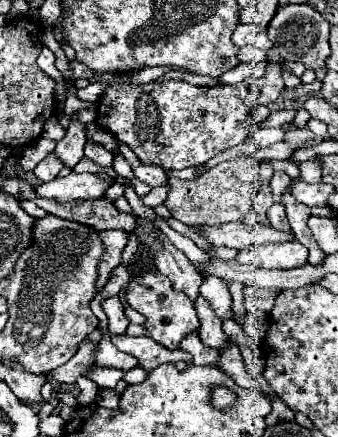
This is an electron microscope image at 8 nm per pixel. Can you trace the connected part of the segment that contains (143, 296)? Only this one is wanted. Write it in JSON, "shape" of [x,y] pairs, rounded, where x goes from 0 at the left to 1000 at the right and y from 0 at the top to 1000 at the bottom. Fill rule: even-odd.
{"shape":[[[429,622],[429,627],[405,632],[393,645],[382,645],[376,686],[382,686],[388,705],[399,705],[405,714],[417,714],[435,728],[429,751],[435,751],[441,769],[506,801],[530,796],[530,783],[541,778],[547,764],[589,751],[589,728],[583,728],[571,691],[541,668],[518,668],[506,659],[500,636],[482,632],[476,622]]]}

